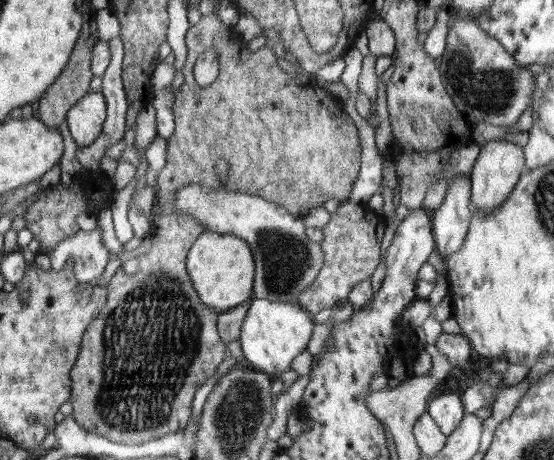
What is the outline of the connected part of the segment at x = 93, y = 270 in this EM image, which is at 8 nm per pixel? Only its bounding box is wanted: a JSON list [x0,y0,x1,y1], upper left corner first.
[48,226,110,286]

